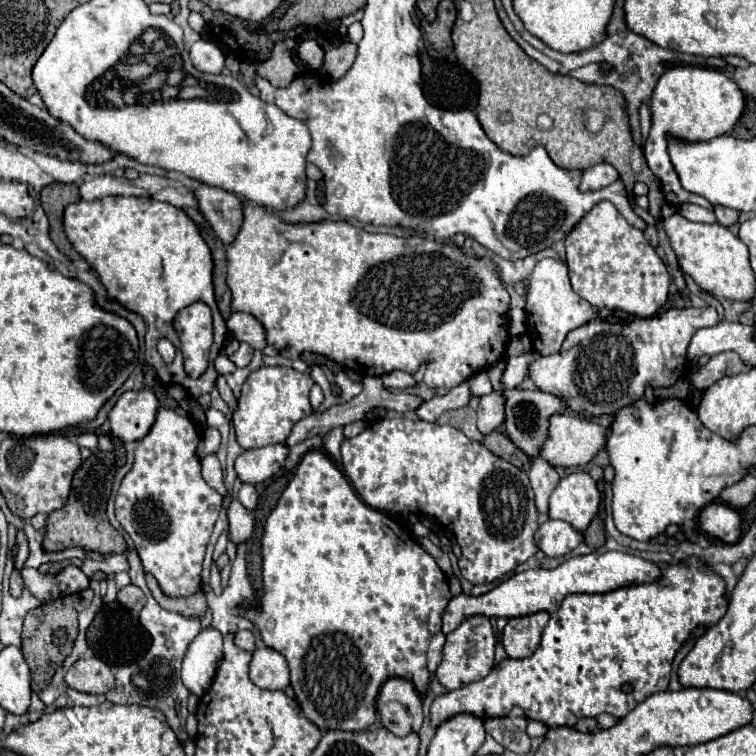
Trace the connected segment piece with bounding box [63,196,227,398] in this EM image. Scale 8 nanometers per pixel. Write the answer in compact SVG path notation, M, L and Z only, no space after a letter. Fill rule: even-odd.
M107 196L93 202L81 200L77 204L69 204L65 208L63 228L71 246L89 262L91 270L97 272L99 282L105 286L109 298L119 302L123 308L143 316L147 324L145 364L151 366L157 376L161 376L159 380L165 384L179 384L195 398L211 392L217 378L213 366L209 366L199 378L193 380L183 370L181 354L175 356L169 368L155 348L157 340L163 336L171 334L173 340L173 322L177 312L195 302L205 302L213 312L215 340L211 346L209 362L217 358L227 338L227 326L217 310L213 296L211 252L189 216L181 208L147 198Z

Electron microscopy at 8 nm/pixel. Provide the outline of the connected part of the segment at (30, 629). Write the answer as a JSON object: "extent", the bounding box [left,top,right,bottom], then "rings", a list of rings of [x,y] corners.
{"extent":[21,588,93,692],"rings":[[[87,588],[87,590],[81,590],[81,592],[73,592],[73,594],[65,594],[65,596],[59,596],[51,602],[45,602],[33,610],[27,612],[25,616],[25,624],[23,624],[23,634],[21,634],[21,640],[23,640],[23,654],[25,654],[25,660],[31,668],[31,676],[33,676],[33,692],[41,692],[47,688],[47,684],[51,682],[53,674],[57,672],[57,668],[61,668],[63,660],[71,654],[71,648],[73,648],[73,640],[77,636],[77,614],[87,608],[93,600],[93,590]]]}

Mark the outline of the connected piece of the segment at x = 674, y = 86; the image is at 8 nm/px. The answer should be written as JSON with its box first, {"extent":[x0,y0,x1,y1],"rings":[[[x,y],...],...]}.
{"extent":[645,66,745,208],"rings":[[[671,66],[663,72],[659,78],[653,96],[651,96],[651,112],[653,112],[653,124],[651,124],[651,134],[645,142],[645,160],[651,168],[651,172],[661,180],[663,184],[663,194],[669,204],[675,208],[691,202],[703,208],[713,208],[705,198],[685,192],[679,184],[679,178],[673,170],[673,164],[669,160],[669,154],[661,154],[661,138],[667,134],[687,140],[687,142],[701,142],[701,140],[711,140],[715,136],[727,134],[733,130],[735,122],[739,120],[741,112],[745,108],[745,96],[737,82],[729,76],[725,76],[721,70],[713,68],[701,68],[701,66]]]}

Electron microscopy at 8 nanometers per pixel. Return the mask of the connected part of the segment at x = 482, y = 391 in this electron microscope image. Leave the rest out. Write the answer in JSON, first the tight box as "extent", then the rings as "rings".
{"extent":[471,370,493,396],"rings":[[[485,370],[475,372],[475,374],[471,376],[471,392],[473,392],[473,394],[477,394],[477,396],[485,396],[485,394],[493,392],[491,382],[489,382],[489,378],[487,378],[487,372],[485,372]]]}

